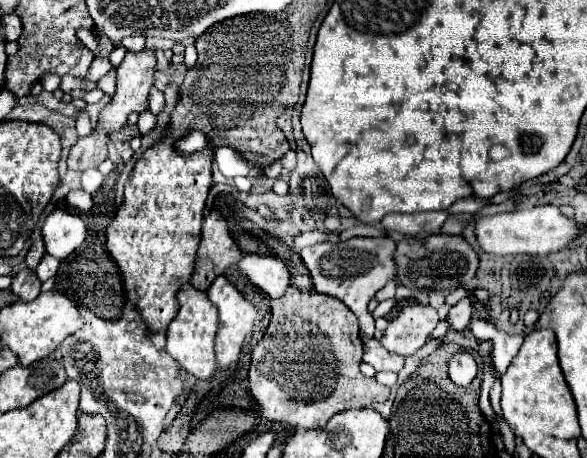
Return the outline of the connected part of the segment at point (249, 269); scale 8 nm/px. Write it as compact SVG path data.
M244 255L238 263L240 271L266 295L278 299L290 285L290 273L284 261L278 257L262 257L262 255Z

